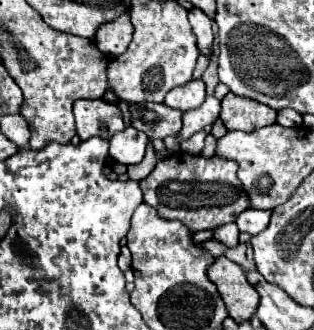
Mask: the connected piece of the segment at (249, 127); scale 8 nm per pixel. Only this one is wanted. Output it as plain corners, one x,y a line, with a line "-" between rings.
227,94
221,100
221,120
227,130
243,130
243,132
253,132
263,126
269,126
275,122
277,110
253,102
251,98
241,98
237,94

